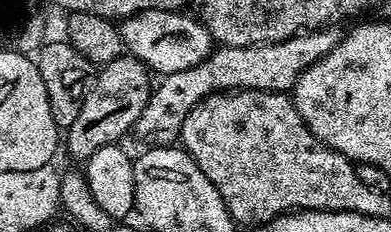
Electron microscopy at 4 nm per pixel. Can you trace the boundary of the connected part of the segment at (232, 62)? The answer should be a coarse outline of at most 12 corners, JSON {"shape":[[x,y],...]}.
{"shape":[[340,37],[218,46],[153,87],[132,134],[179,141],[210,94],[293,91]]}

